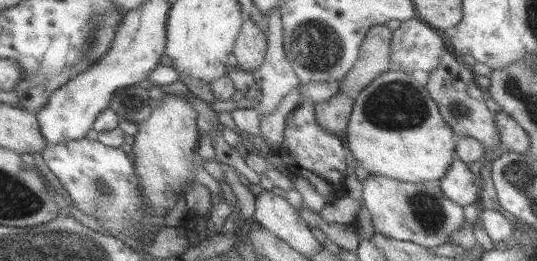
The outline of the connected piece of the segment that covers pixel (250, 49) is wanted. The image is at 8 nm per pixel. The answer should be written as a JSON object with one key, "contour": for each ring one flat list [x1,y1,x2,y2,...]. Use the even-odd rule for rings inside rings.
{"contour":[[248,17,237,41,234,53,236,62,242,69,255,73,265,64,268,52,269,36]]}

